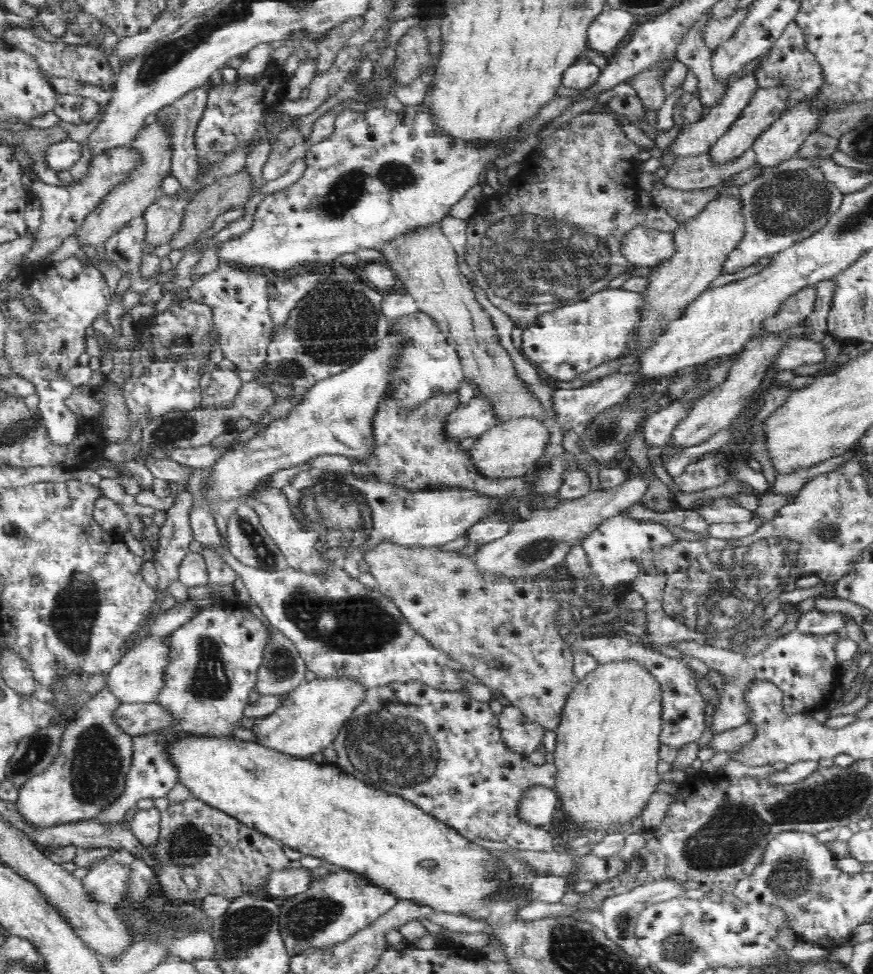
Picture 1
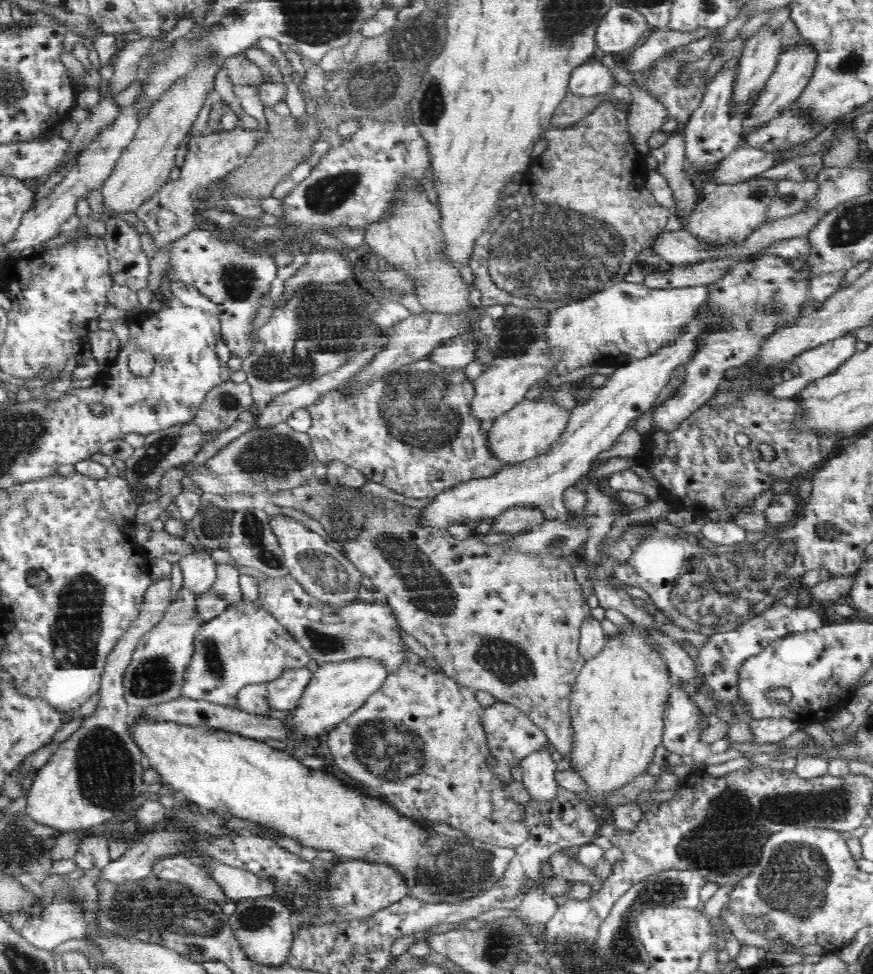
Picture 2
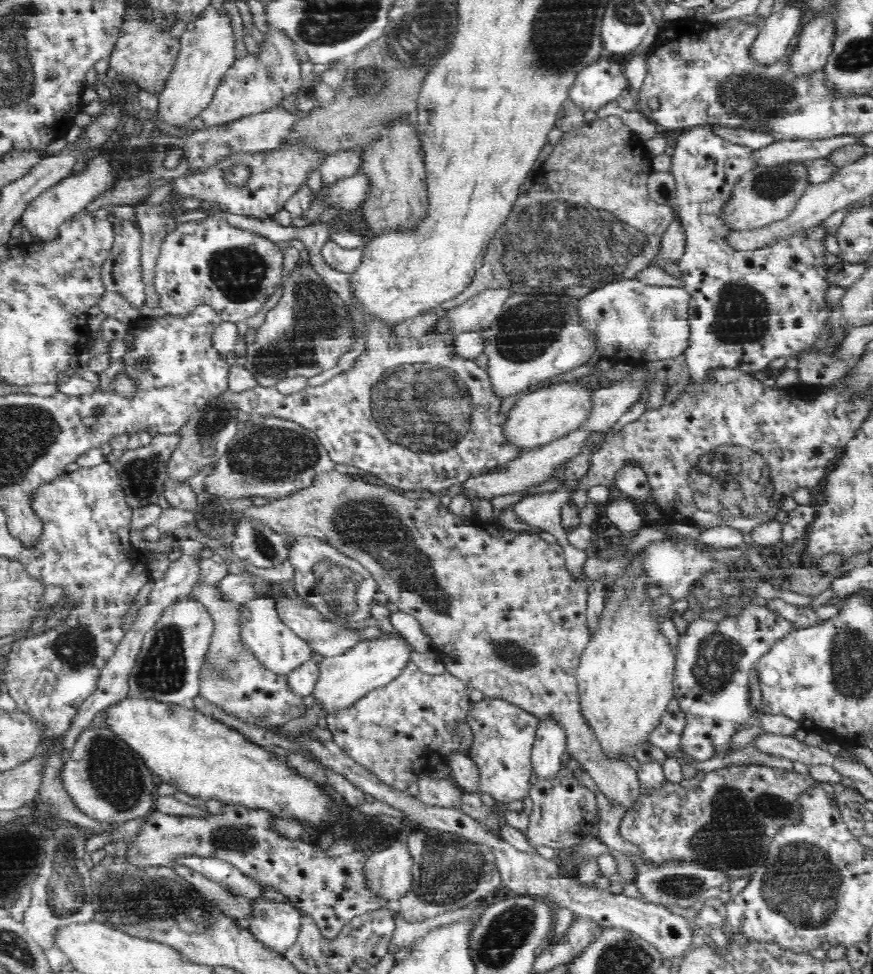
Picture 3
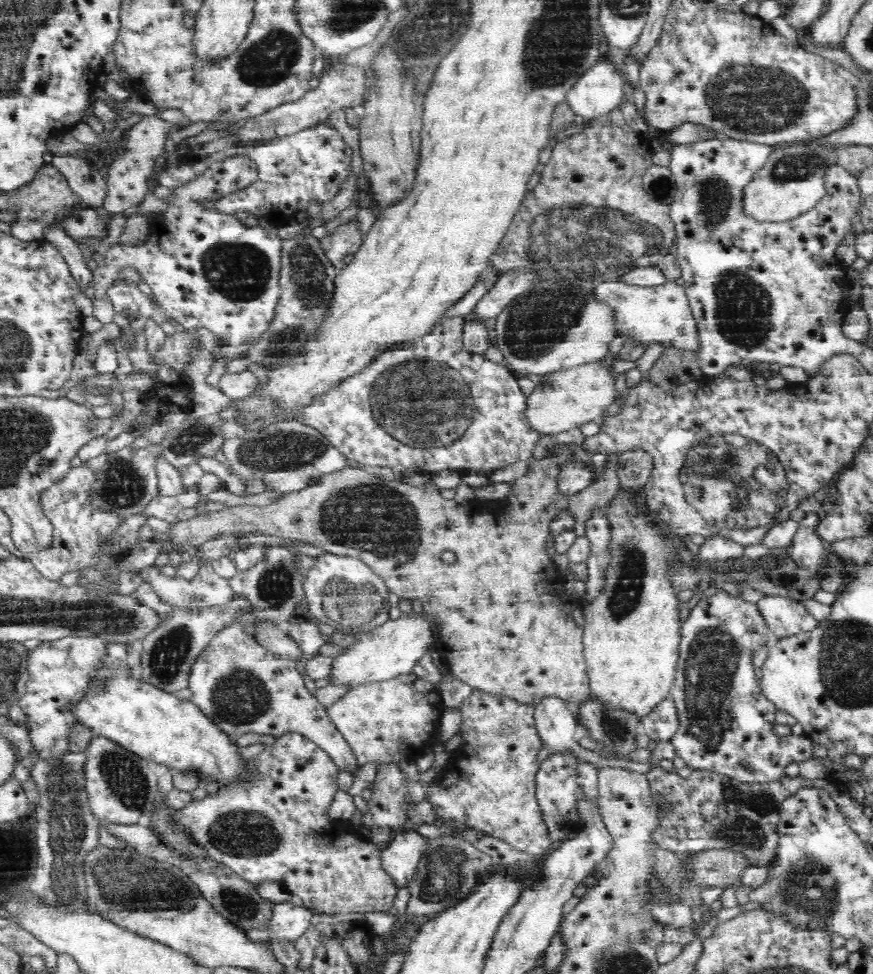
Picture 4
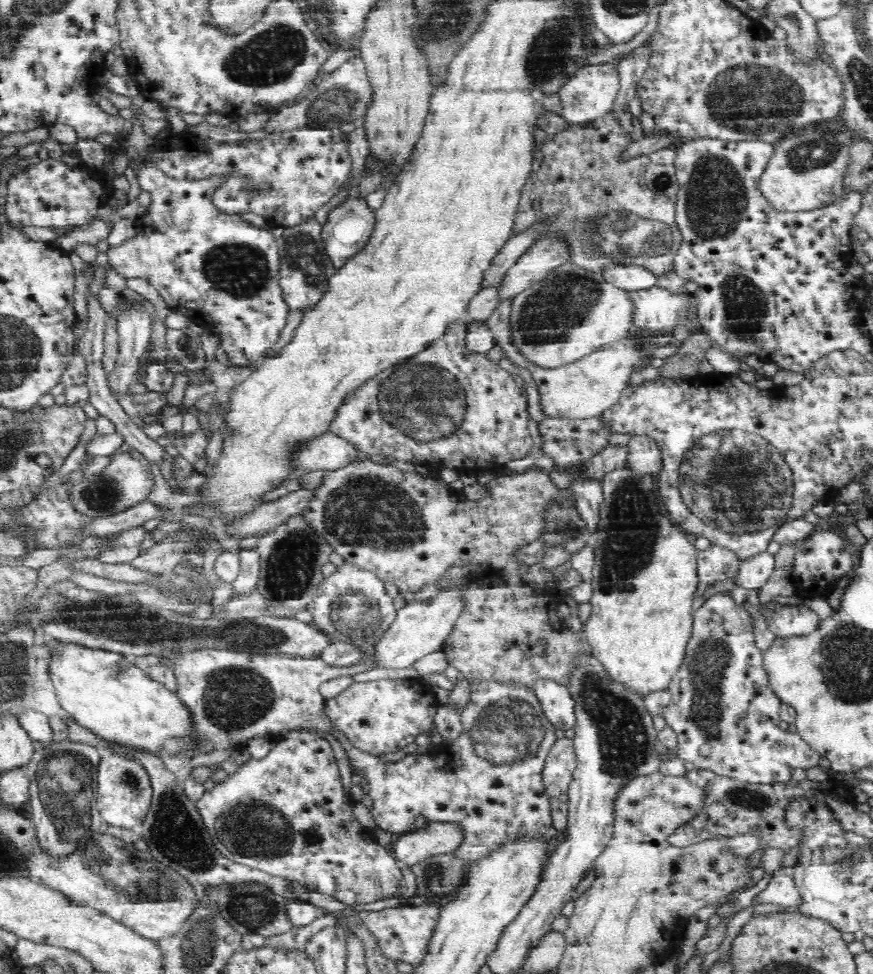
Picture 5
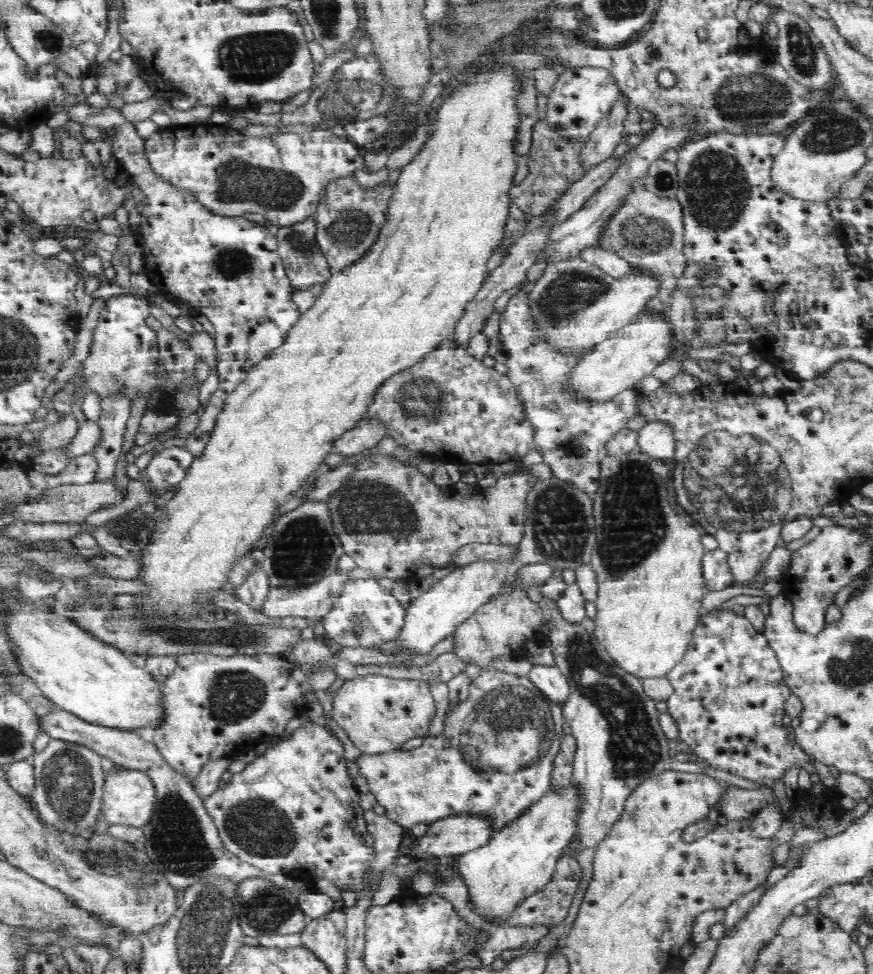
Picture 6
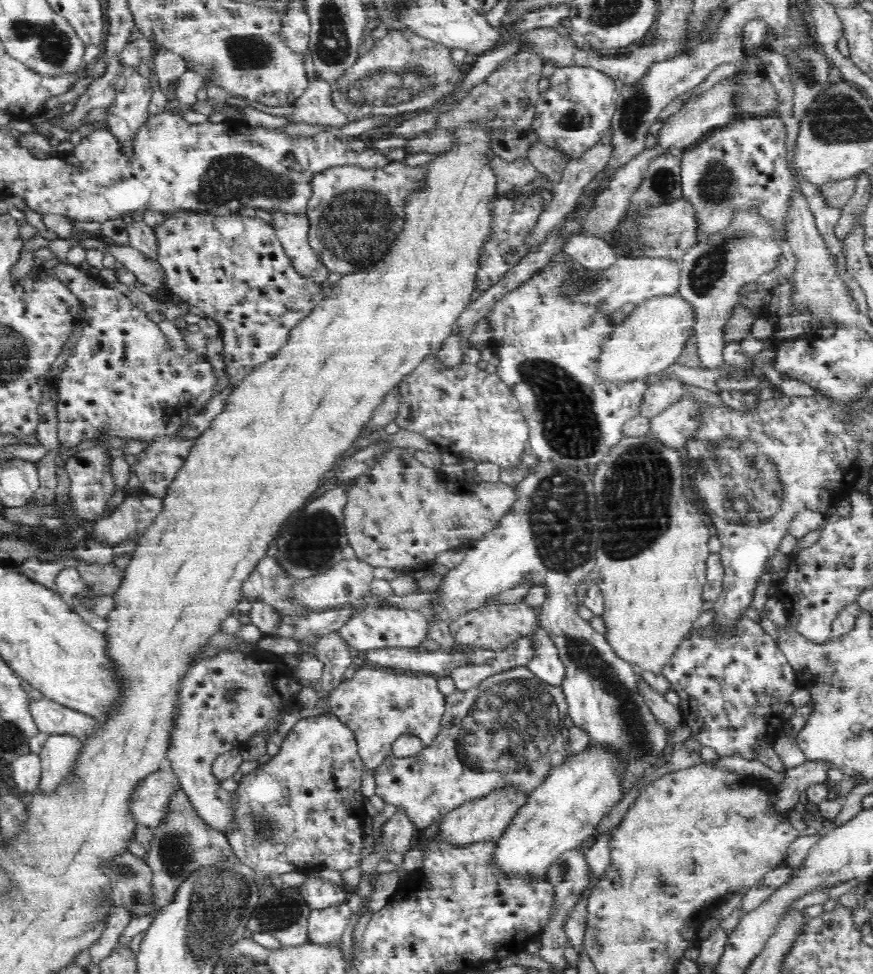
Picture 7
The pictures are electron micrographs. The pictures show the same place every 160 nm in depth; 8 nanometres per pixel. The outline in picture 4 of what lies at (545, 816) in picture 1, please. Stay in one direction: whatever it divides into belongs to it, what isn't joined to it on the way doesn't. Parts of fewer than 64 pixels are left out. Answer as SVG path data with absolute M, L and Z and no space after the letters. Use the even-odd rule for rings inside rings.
M556 694L546 696L546 698L542 698L538 704L535 704L535 721L539 735L542 737L544 755L545 752L550 752L550 755L552 755L556 751L563 751L565 748L570 747L574 753L578 754L578 758L580 758L580 760L592 763L599 768L602 766L624 768L630 771L636 771L637 773L643 773L645 775L652 769L651 764L649 763L635 763L629 760L620 760L620 758L607 759L598 755L598 752L596 751L583 748L578 742L579 728L577 726L578 719L576 718L576 715L572 713L571 706L568 705L568 702Z

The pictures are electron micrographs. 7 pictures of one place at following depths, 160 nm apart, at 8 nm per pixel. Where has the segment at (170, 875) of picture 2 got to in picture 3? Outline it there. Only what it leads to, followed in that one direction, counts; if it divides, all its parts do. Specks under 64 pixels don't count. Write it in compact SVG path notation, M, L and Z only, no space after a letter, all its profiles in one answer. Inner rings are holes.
M180 866L175 870L178 875L182 875L186 881L194 885L204 898L213 903L214 908L221 910L228 918L248 919L254 916L255 898L232 894L228 887L206 878L203 874L191 868Z

